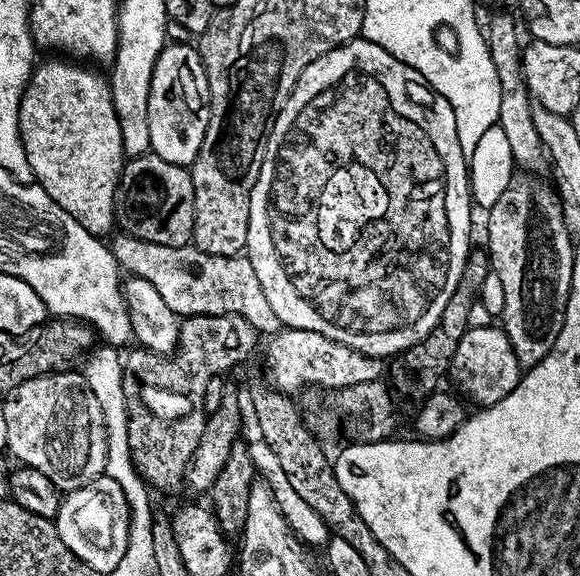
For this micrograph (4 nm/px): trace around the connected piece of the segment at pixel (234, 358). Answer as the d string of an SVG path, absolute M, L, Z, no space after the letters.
M195 314L181 322L175 359L188 372L197 374L197 378L225 376L232 366L239 365L256 348L257 338L259 331L238 314Z

